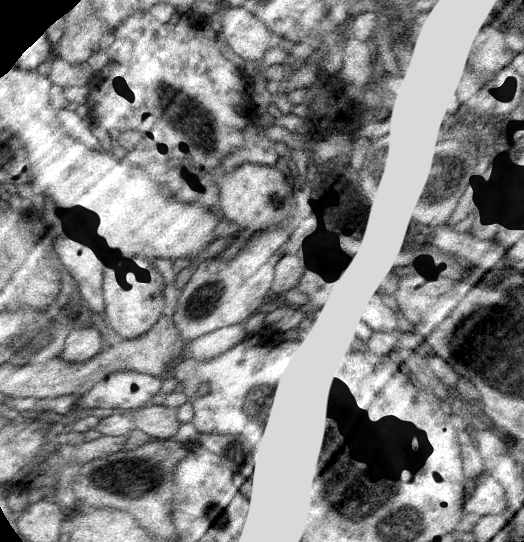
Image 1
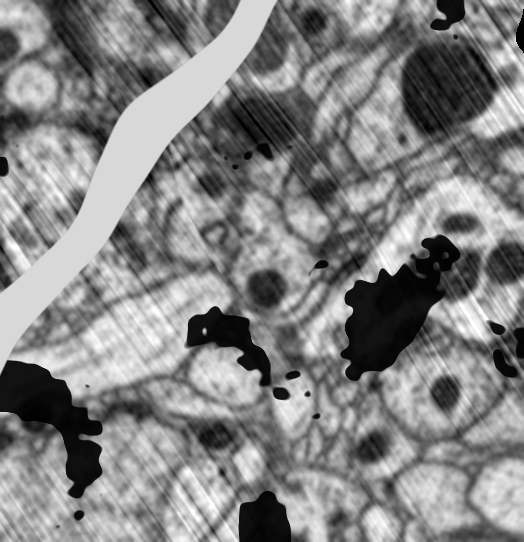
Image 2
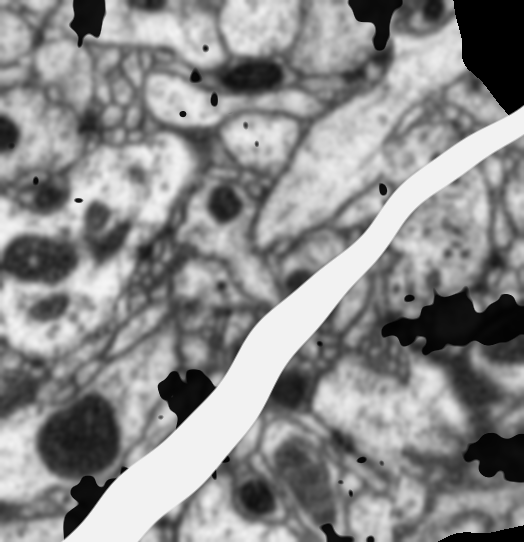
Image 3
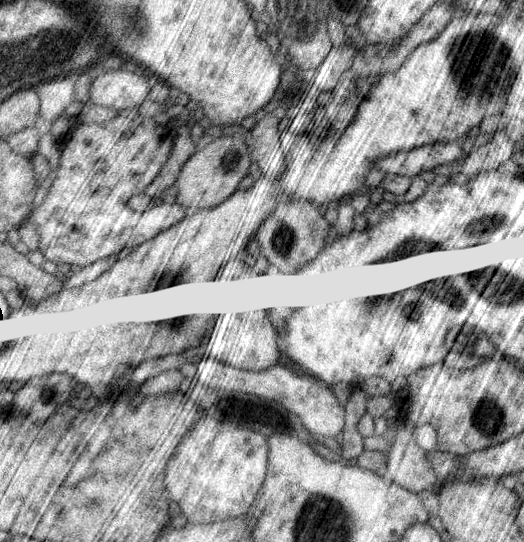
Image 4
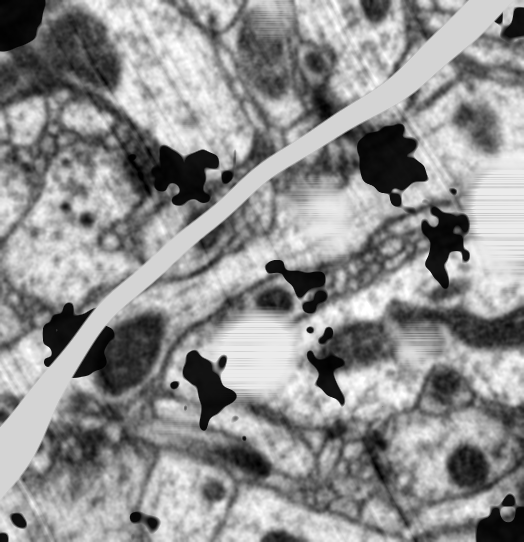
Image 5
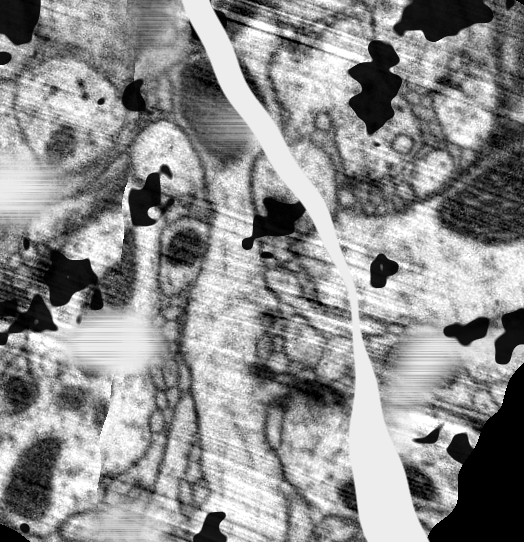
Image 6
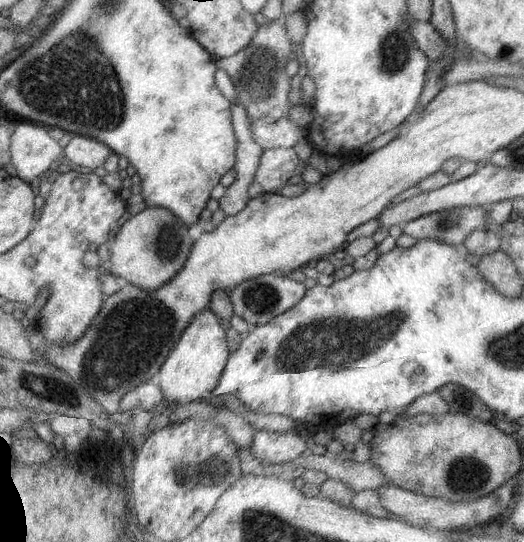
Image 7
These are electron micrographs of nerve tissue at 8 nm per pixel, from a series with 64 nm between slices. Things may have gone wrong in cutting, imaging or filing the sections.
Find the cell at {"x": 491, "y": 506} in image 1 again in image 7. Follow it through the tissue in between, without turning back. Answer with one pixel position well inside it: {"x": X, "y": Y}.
{"x": 500, "y": 272}

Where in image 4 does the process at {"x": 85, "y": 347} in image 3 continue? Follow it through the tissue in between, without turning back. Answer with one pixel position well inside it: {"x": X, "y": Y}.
{"x": 489, "y": 155}

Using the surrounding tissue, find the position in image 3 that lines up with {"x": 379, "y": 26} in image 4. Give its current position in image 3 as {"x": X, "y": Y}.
{"x": 220, "y": 483}

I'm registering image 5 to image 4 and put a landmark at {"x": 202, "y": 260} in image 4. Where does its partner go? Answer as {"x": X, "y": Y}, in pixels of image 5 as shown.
{"x": 166, "y": 329}

